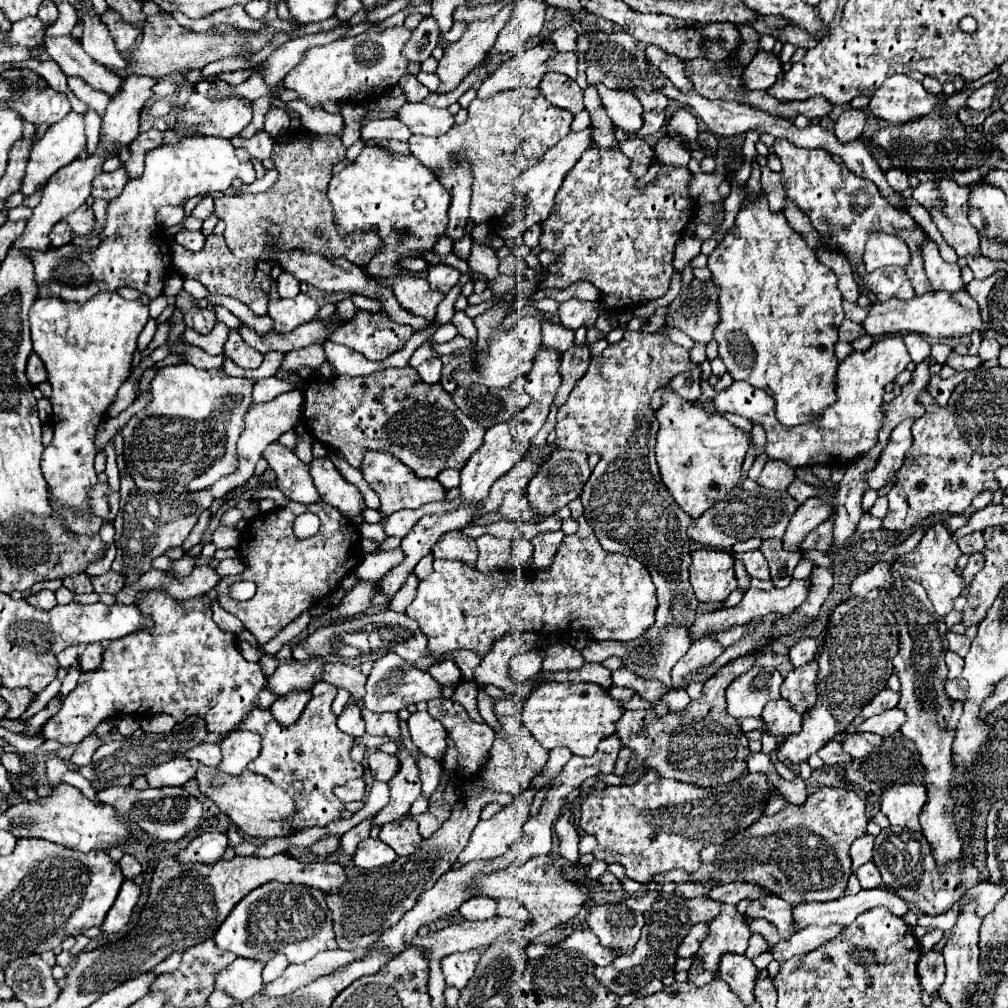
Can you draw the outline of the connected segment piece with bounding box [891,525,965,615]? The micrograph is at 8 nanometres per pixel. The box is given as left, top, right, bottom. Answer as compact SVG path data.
M933 525L925 531L919 545L907 557L901 557L891 565L891 571L921 583L927 589L927 595L929 595L937 615L947 615L949 611L953 611L953 601L961 595L963 585L965 585L963 577L955 573L959 557L961 557L961 549L951 539L951 533L943 525Z

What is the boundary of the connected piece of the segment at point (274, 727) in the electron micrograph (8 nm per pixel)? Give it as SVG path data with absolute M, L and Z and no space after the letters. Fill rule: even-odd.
M319 681L311 689L311 701L303 709L297 723L287 729L281 729L273 719L269 709L255 709L241 723L241 729L257 731L263 739L261 755L251 761L249 771L265 775L271 783L281 789L305 789L305 803L297 805L295 815L291 817L291 833L297 835L309 827L325 827L331 821L339 821L345 805L335 799L333 787L347 783L349 779L363 775L363 765L349 757L353 737L337 729L337 717L331 711L337 687Z

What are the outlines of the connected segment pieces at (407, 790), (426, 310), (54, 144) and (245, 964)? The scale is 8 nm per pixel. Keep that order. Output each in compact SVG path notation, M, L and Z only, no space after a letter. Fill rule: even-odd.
M405 749L399 751L401 771L395 775L395 779L389 781L391 787L391 799L389 803L373 817L373 827L381 827L385 823L391 823L395 819L401 819L411 803L421 795L421 783L419 783L419 769L415 765L413 755L409 755Z
M397 277L393 281L393 293L403 309L425 317L429 323L435 319L437 305L445 297L439 291L431 291L427 287L427 281L421 277Z
M71 111L67 113L59 123L51 125L47 129L47 133L43 135L41 141L37 141L31 149L31 155L29 155L29 163L27 163L27 175L23 179L23 187L21 187L21 193L23 195L33 195L39 185L43 185L55 171L59 171L61 167L73 163L75 159L79 159L81 151L85 149L85 143L87 143L87 135L85 135L85 113L77 113L77 111Z
M235 959L231 965L227 965L223 971L217 973L215 977L215 989L225 991L233 999L249 999L255 995L261 987L261 969L265 963L253 961L253 959Z

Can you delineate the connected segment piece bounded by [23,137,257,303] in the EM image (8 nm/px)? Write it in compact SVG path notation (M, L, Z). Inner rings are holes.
M187 137L177 145L157 147L145 157L145 171L139 179L131 179L123 193L107 205L105 235L99 247L85 249L73 243L49 251L23 251L33 259L35 281L39 297L59 297L63 301L85 303L99 291L117 291L121 287L133 287L147 293L151 299L163 291L163 279L171 267L171 249L167 237L157 223L157 211L165 205L183 205L187 199L207 195L213 191L225 191L233 179L253 183L253 165L241 163L235 157L231 141L219 137Z

